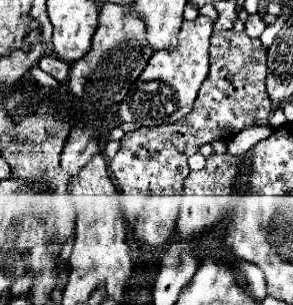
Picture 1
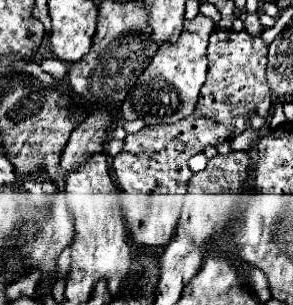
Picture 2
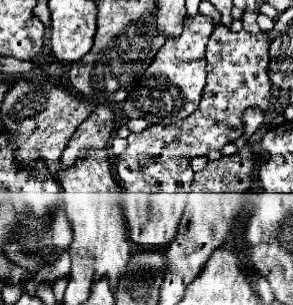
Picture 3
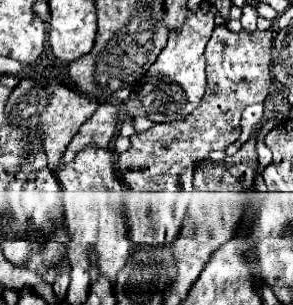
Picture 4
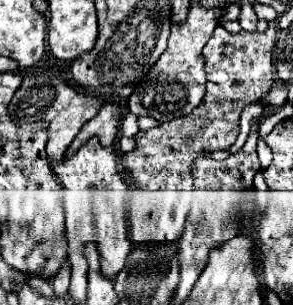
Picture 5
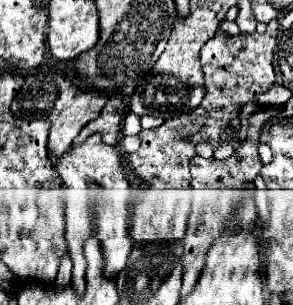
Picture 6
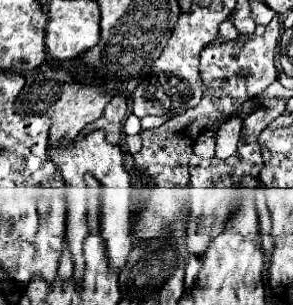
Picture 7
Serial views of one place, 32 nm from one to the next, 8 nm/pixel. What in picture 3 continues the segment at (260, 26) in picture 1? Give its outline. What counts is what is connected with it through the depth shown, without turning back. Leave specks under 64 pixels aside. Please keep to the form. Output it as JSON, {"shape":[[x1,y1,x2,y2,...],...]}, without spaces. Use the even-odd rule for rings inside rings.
{"shape":[[244,8,244,16,242,16,242,26,246,32,250,34,256,34,260,28,256,24,256,18,258,18,258,12,256,10,250,10,250,8]]}

